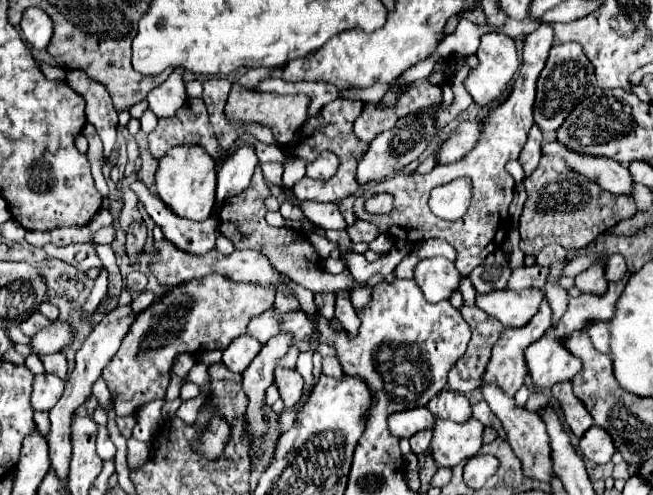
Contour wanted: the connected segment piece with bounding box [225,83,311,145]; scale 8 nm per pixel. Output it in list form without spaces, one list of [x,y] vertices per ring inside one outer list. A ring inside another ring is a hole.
[[[233,83],[227,105],[225,105],[225,113],[229,115],[231,121],[243,121],[243,123],[261,123],[271,127],[275,139],[285,145],[287,141],[291,141],[293,131],[297,131],[305,121],[307,121],[307,109],[309,109],[311,99],[307,95],[279,95],[279,93],[263,93],[263,91],[255,91],[255,89],[247,89],[241,87],[239,83]]]

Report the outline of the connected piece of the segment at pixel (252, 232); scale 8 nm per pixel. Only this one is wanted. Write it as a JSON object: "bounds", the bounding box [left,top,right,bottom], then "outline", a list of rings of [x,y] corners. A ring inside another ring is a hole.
{"bounds":[219,169,355,293],"outline":[[[257,169],[253,179],[251,179],[251,185],[243,193],[239,193],[237,197],[229,199],[229,203],[223,203],[223,209],[219,213],[219,221],[221,221],[219,231],[235,243],[235,249],[259,249],[261,253],[265,253],[269,257],[273,267],[277,267],[281,273],[291,277],[297,285],[301,285],[301,287],[305,287],[313,293],[335,293],[339,289],[351,291],[353,283],[355,283],[351,273],[345,270],[340,274],[336,274],[336,276],[325,275],[323,269],[319,267],[321,257],[319,257],[315,245],[309,239],[301,237],[293,229],[267,225],[267,221],[265,221],[267,207],[263,203],[263,199],[267,195],[269,195],[269,189],[265,185],[265,179],[263,179],[261,171]]]}

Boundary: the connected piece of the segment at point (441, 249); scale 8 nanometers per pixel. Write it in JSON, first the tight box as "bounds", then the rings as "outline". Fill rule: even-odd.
{"bounds":[419,239,457,261],"outline":[[[427,239],[427,241],[423,241],[421,247],[419,247],[419,257],[425,259],[425,257],[435,257],[435,255],[443,255],[449,261],[455,261],[457,251],[445,239]]]}

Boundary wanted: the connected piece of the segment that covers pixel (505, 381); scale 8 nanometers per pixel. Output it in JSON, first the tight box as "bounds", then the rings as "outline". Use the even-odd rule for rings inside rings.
{"bounds":[483,299,553,395],"outline":[[[543,299],[541,307],[539,307],[539,313],[525,327],[521,327],[521,329],[505,329],[501,333],[501,339],[497,339],[497,343],[493,345],[493,355],[489,359],[489,367],[485,369],[483,379],[497,383],[507,395],[515,395],[515,391],[523,385],[523,381],[525,381],[525,377],[529,373],[527,367],[525,367],[525,349],[533,341],[537,341],[551,327],[551,315],[553,315],[553,311],[551,311],[547,299]]]}

